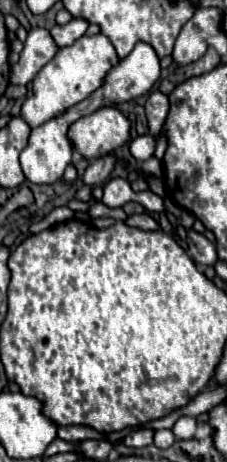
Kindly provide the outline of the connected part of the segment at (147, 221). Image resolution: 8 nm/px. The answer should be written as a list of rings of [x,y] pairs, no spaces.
[[[147,213],[134,214],[126,217],[126,225],[139,229],[160,229],[159,224]]]

